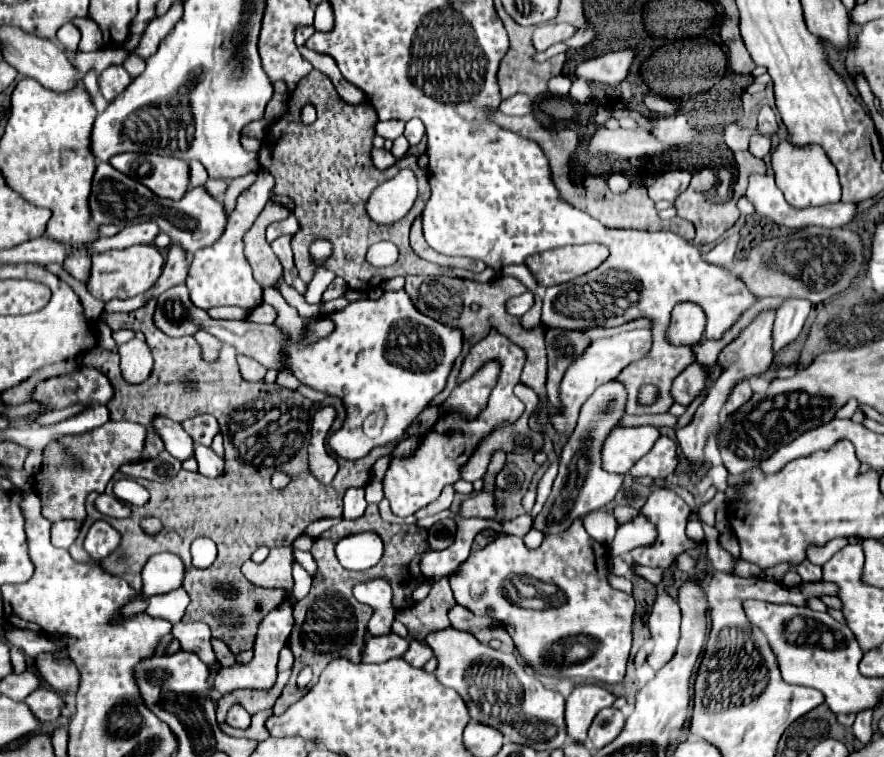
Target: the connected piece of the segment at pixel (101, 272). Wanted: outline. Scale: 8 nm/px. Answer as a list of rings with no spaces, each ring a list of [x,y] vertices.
[[[139,244],[125,250],[105,250],[99,254],[95,252],[87,290],[101,302],[109,302],[113,298],[125,300],[147,292],[161,276],[161,270],[163,270],[163,256],[155,244]]]

